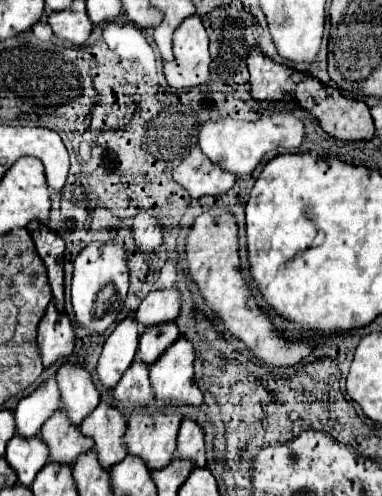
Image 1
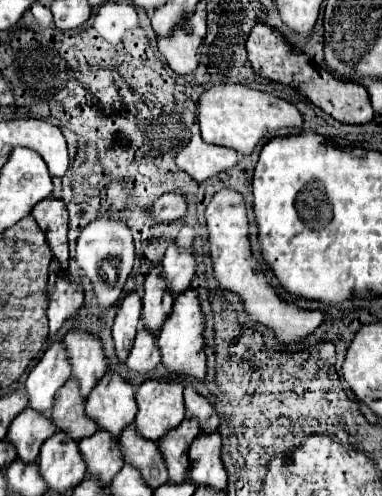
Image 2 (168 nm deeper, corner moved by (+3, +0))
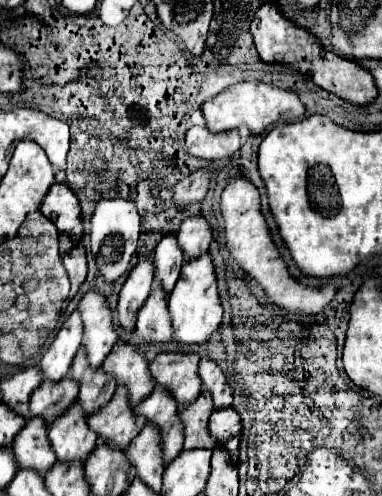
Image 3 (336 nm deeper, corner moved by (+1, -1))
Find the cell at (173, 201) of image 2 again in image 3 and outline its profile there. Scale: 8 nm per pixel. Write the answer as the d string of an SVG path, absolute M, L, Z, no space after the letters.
M207 167L197 169L195 173L191 173L189 177L185 177L183 181L175 185L173 201L177 205L189 205L195 201L203 201L209 189L209 181L211 181L211 171Z

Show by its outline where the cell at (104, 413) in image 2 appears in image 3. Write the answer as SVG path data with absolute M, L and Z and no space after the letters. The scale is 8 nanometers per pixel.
M123 339L115 343L111 355L107 355L101 367L103 371L113 373L119 385L129 389L131 405L139 405L155 387L151 383L151 371L145 353L137 351L135 345L129 345Z

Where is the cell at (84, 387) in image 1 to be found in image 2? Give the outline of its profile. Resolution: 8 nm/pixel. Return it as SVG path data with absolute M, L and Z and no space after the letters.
M81 330L67 332L63 342L67 348L73 378L79 384L81 396L87 398L89 392L97 386L99 378L103 378L103 374L107 372L101 342Z

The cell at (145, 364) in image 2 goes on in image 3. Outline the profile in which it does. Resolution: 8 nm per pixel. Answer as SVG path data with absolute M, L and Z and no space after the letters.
M159 285L151 291L147 301L137 313L135 333L141 343L169 343L171 341L171 315L167 311L167 295L159 291Z

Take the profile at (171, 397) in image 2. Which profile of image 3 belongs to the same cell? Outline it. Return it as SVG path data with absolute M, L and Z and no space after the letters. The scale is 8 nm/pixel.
M159 353L151 363L157 385L171 391L177 403L191 403L201 393L199 355L195 353Z

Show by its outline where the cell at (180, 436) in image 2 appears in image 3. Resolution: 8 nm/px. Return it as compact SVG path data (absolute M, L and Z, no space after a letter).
M201 391L199 399L195 399L195 403L187 403L187 407L179 409L179 417L185 425L183 449L193 449L193 447L213 449L215 447L215 439L211 439L211 435L207 435L207 419L209 419L211 411L213 411L213 403L205 391Z

